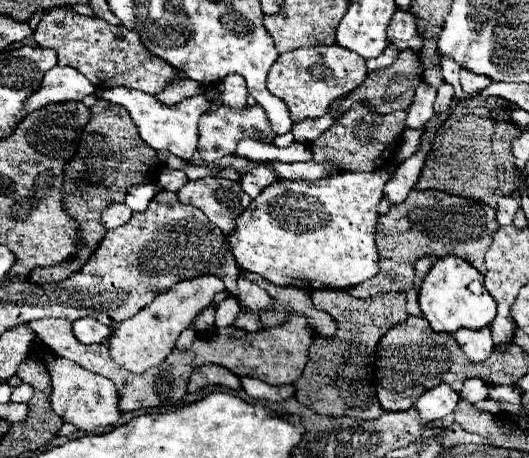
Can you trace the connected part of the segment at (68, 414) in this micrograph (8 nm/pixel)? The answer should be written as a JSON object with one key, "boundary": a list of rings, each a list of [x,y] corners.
{"boundary":[[[31,343],[31,357],[37,357],[43,361],[49,377],[51,377],[51,407],[53,411],[67,423],[75,425],[77,429],[91,431],[91,429],[105,429],[109,425],[115,425],[121,419],[121,411],[117,409],[117,387],[95,373],[89,373],[87,369],[81,369],[77,363],[57,357],[49,347],[41,343]]]}

